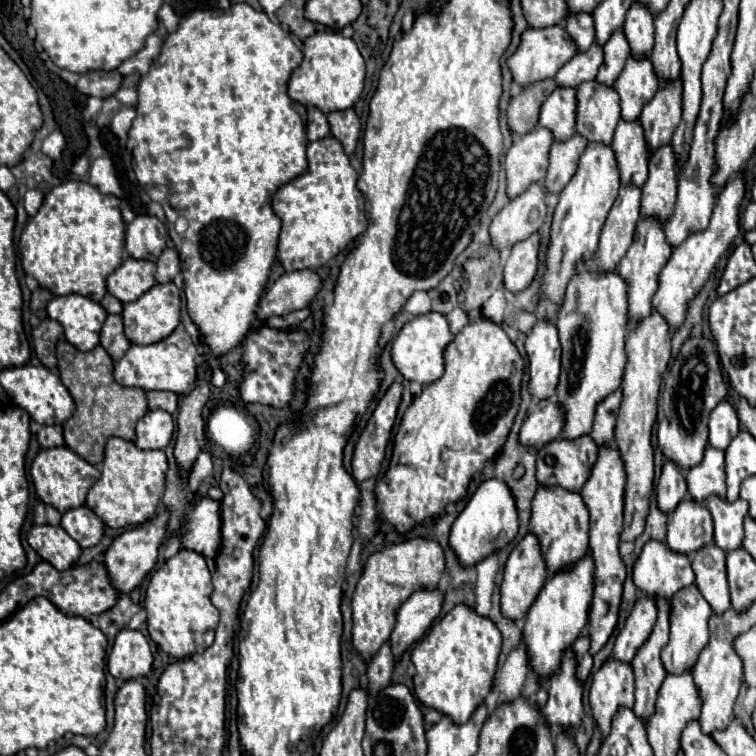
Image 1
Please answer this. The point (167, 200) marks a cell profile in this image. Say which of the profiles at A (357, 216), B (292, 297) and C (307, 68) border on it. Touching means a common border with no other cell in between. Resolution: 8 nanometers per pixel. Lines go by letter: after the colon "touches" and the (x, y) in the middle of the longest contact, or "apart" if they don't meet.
A: touches (277, 189)
B: touches (257, 306)
C: touches (288, 81)

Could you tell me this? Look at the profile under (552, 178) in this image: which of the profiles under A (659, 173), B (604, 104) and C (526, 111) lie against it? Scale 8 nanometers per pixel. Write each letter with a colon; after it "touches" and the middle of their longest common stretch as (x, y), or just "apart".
A: apart
B: touches (582, 135)
C: apart

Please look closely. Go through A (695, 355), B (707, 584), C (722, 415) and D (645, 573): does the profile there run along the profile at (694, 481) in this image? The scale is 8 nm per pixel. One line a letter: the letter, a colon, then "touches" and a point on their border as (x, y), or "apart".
A: touches (700, 461)
B: apart
C: touches (716, 448)
D: apart

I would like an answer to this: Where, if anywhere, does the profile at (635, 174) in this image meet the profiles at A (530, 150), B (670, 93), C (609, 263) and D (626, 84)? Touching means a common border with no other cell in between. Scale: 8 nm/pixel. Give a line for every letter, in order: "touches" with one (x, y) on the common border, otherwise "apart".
A: apart
B: touches (644, 134)
C: touches (631, 184)
D: touches (629, 119)

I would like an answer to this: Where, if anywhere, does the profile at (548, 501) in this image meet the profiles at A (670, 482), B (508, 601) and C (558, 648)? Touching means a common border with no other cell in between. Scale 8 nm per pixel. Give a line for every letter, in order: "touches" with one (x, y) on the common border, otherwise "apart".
A: apart
B: touches (540, 550)
C: touches (570, 564)

